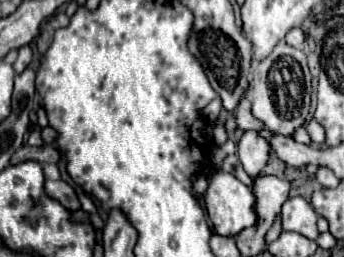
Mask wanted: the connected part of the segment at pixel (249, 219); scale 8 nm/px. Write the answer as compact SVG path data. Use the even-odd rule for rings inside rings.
M213 172L211 174L211 184L205 194L205 208L213 222L215 232L219 236L237 236L243 228L253 226L257 222L255 204L257 204L257 198L255 198L251 186L245 186L229 172Z

